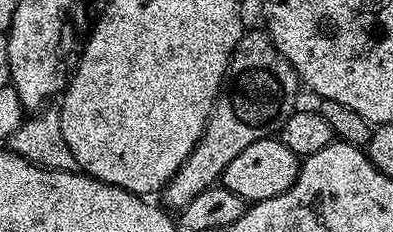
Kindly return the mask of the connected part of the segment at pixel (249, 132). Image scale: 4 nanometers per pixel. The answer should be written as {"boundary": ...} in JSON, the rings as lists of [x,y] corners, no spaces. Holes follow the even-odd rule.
{"boundary":[[[262,29],[246,31],[237,44],[229,74],[213,105],[204,134],[188,155],[187,162],[168,181],[163,189],[168,207],[179,210],[196,194],[212,187],[225,172],[228,162],[251,143],[274,135],[296,109],[301,83],[294,68],[274,46]],[[171,205],[171,206],[170,206]]]}

